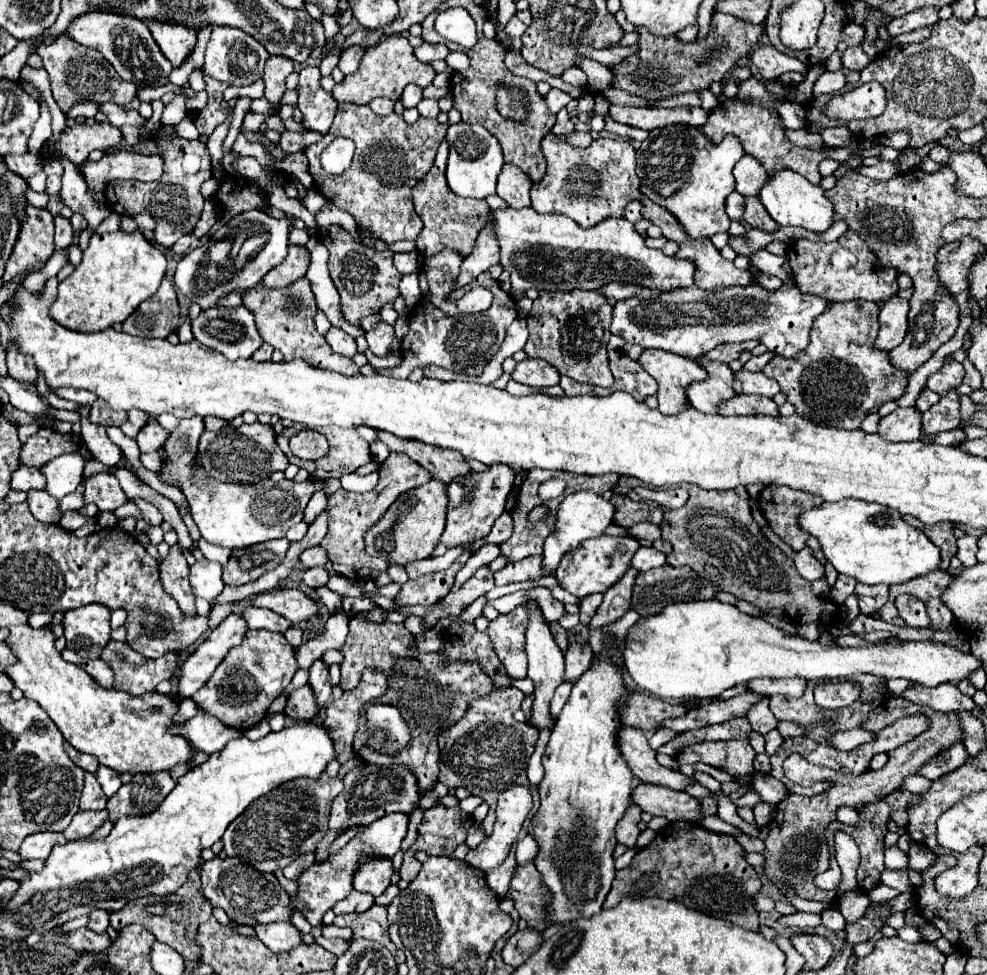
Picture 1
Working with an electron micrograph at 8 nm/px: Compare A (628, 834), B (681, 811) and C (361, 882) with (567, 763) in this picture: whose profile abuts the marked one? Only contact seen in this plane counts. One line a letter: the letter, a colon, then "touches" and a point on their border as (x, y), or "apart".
A: touches (617, 824)
B: touches (630, 794)
C: apart

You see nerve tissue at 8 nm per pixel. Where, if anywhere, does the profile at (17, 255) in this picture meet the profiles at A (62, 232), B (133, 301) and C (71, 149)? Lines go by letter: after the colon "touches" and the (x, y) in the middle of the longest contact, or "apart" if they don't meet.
A: touches (53, 234)
B: apart
C: apart

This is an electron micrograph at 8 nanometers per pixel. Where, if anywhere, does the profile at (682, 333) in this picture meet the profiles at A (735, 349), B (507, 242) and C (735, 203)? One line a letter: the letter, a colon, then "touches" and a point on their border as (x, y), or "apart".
A: touches (733, 342)
B: touches (678, 287)
C: apart

